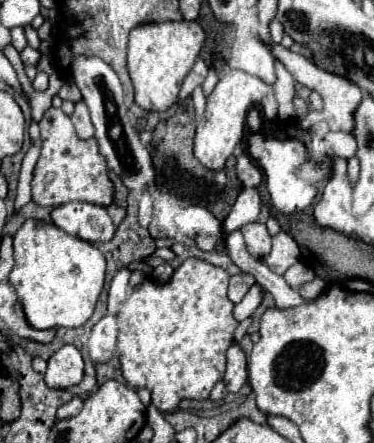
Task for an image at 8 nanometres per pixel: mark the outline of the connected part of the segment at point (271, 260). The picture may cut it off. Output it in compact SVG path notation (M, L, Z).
M280 231L278 235L272 237L272 251L264 259L264 263L270 267L270 271L284 275L288 267L298 263L298 257L300 257L300 249L296 241L286 231Z

